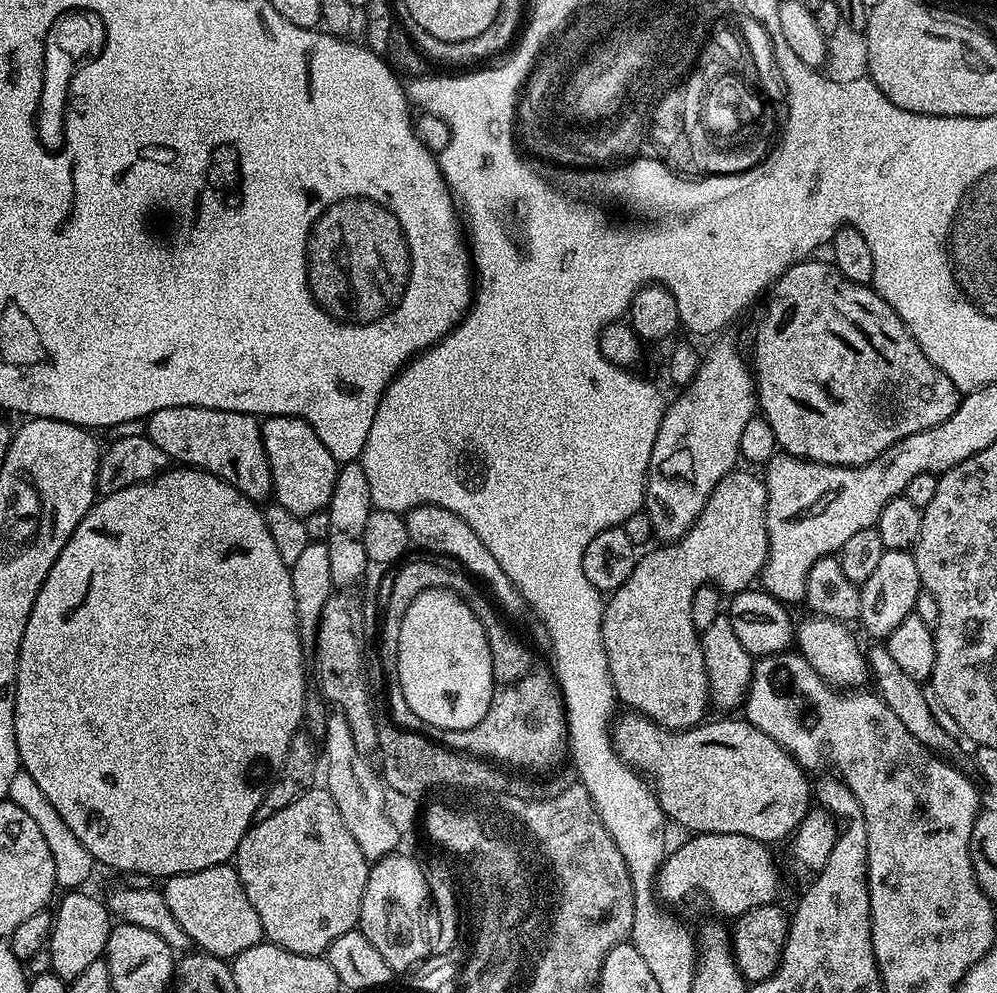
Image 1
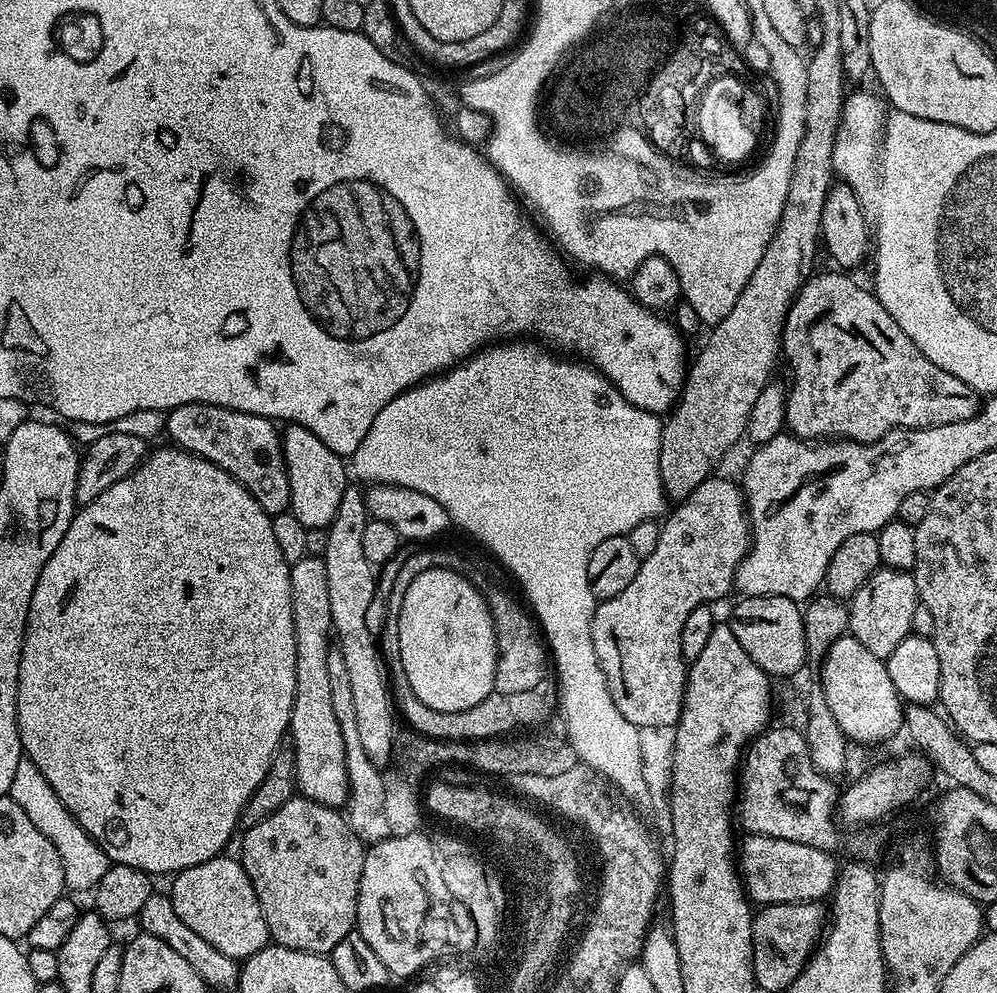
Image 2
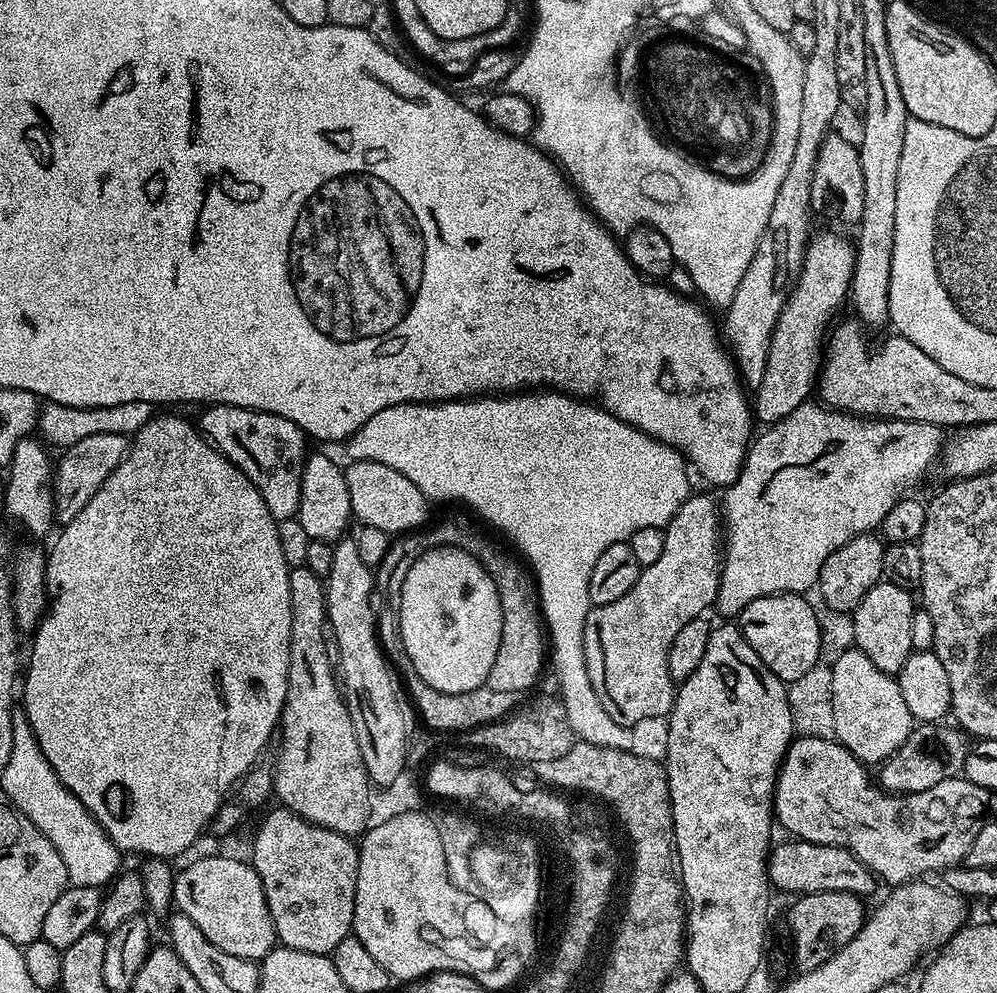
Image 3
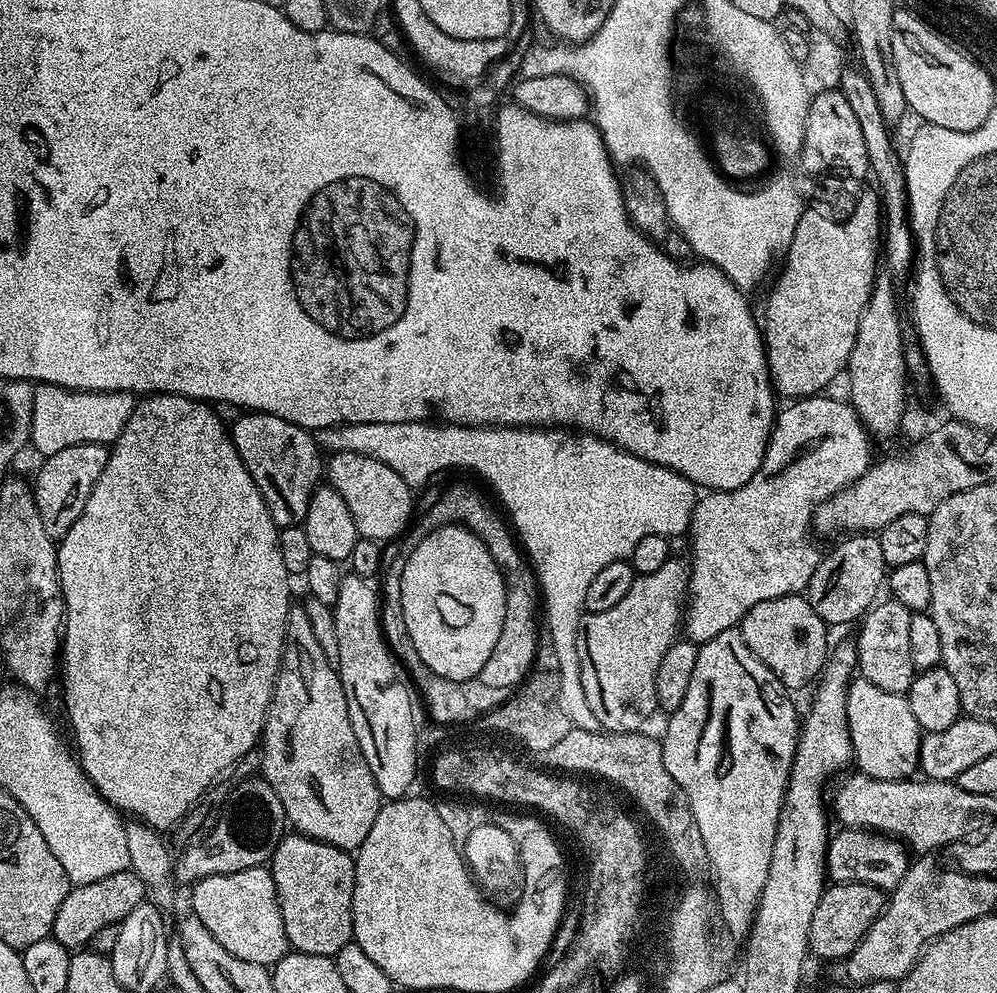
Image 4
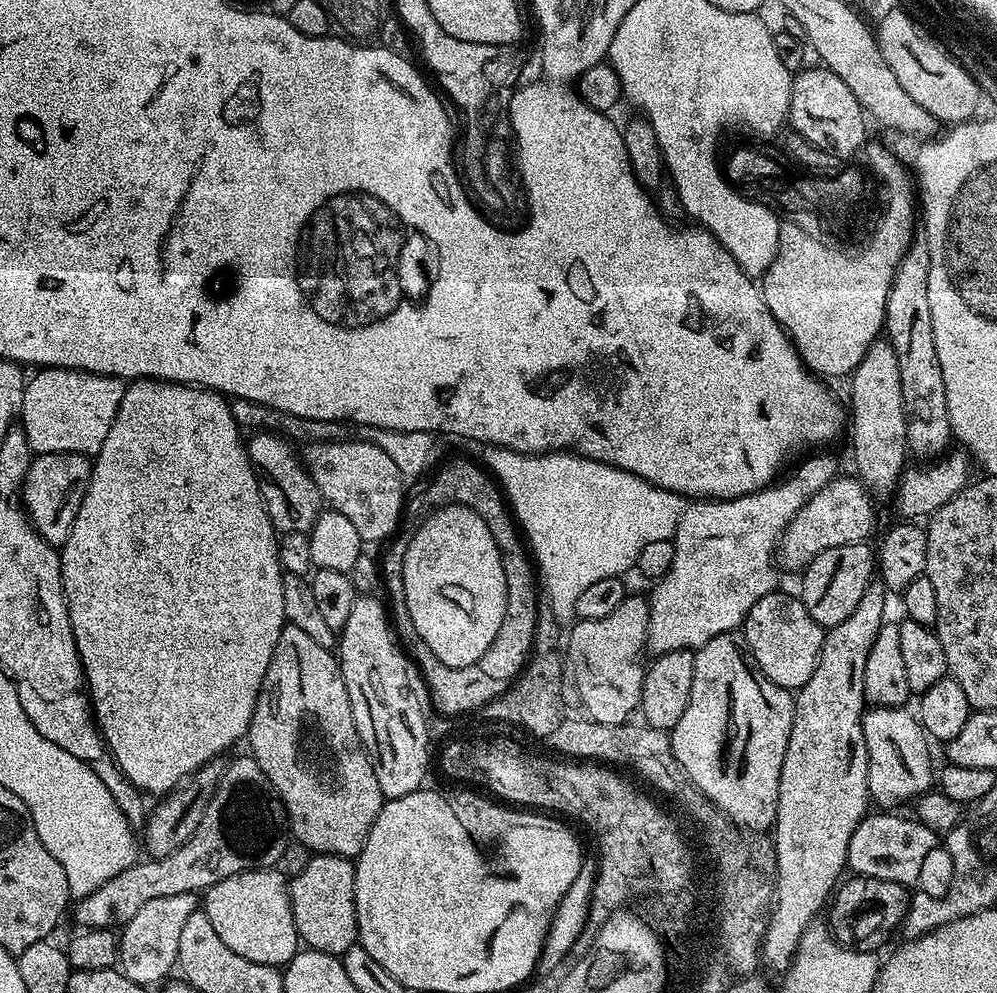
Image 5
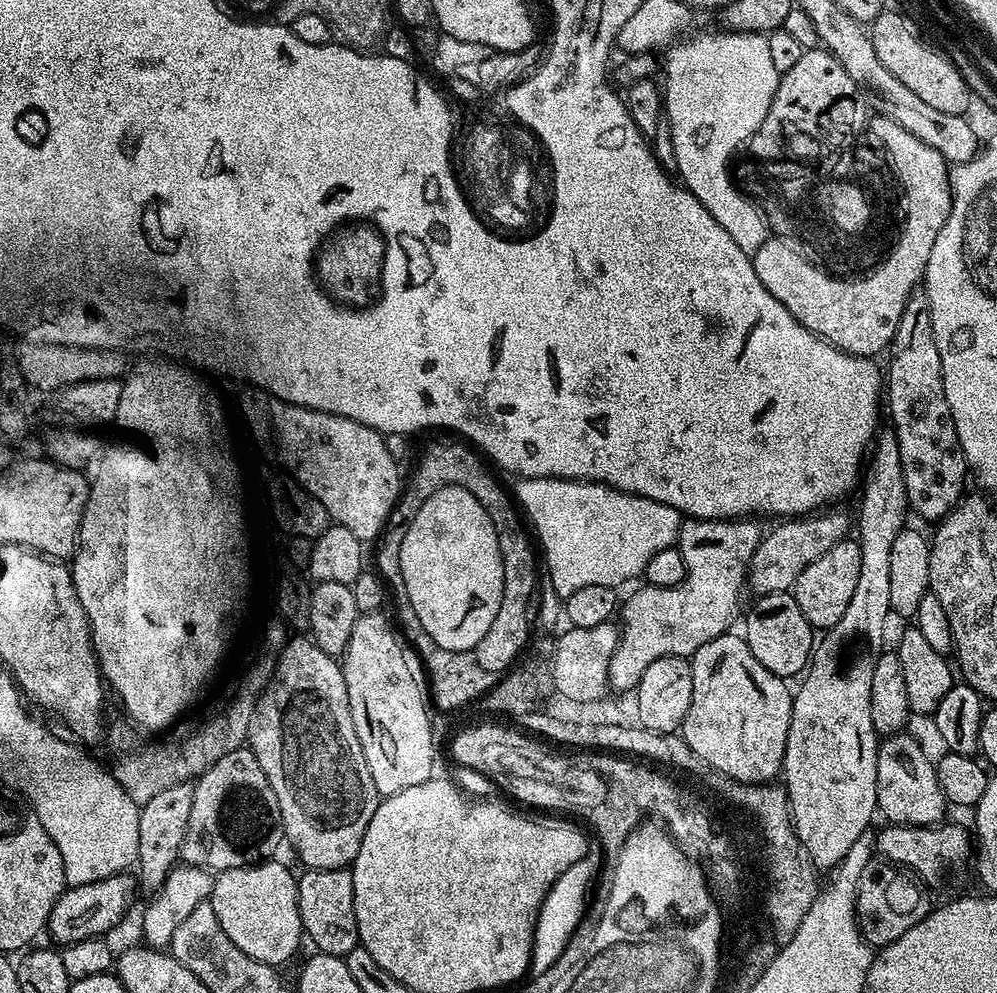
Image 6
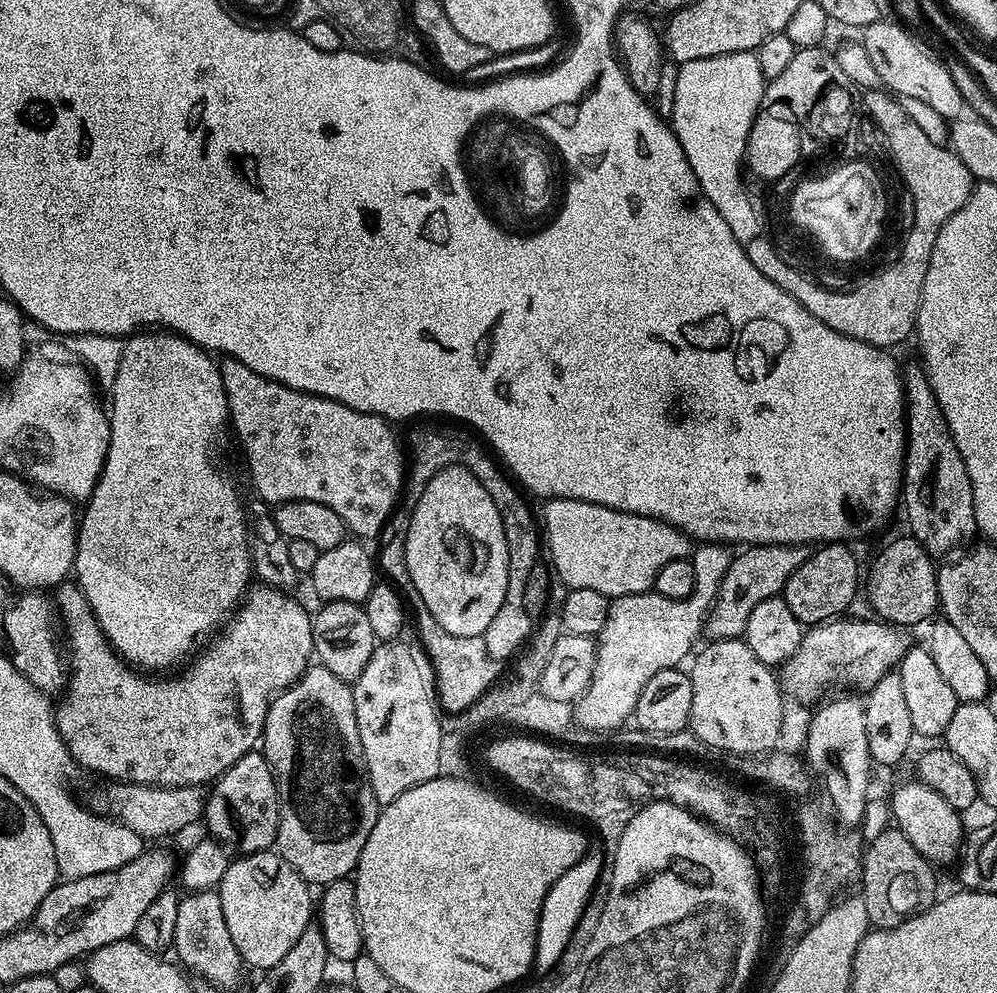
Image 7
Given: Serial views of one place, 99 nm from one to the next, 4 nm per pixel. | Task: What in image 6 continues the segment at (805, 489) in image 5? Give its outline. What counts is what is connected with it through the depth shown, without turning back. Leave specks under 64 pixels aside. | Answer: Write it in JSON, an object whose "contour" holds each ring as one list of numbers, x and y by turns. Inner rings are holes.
{"contour":[[752,518,738,520,693,520,689,519,680,529,678,547,686,562,686,578,683,584,669,588,653,588,643,586,628,601,623,601,622,616,624,624,620,641,614,650,614,658,610,658,608,683,613,689,631,693,638,686,642,674,646,674,646,666,650,662,658,662,658,658,682,656,691,658,702,646,706,646,714,638,725,635,729,631,732,619,740,608,740,591,745,591,748,579,748,566,752,563,752,555,758,545,762,528]]}

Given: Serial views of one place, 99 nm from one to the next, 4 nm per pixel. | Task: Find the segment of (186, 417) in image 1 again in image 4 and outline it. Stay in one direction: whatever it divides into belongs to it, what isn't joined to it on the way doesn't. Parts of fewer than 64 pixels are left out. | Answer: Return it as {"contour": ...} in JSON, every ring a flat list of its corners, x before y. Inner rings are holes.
{"contour":[[248,410,237,416,230,424,230,435,270,510,270,518,279,529,303,525,314,490,322,484,322,449,315,435,274,414]]}

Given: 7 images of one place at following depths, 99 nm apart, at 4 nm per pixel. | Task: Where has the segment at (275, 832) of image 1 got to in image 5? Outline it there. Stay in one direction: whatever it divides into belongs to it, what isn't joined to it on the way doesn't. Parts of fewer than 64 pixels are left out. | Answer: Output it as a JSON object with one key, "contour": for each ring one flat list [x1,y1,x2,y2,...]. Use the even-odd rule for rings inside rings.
{"contour":[[323,854,313,855,312,860,308,860,304,864,304,869,297,874,296,877,291,877,289,886,288,886,288,897,292,903,292,913,294,914,294,926,296,927,297,937,301,941,304,940,309,949,314,952,325,952,331,956,343,957,346,950,350,950,350,946,354,946,358,942,358,918,356,917,356,866,355,863,347,856,325,856]]}

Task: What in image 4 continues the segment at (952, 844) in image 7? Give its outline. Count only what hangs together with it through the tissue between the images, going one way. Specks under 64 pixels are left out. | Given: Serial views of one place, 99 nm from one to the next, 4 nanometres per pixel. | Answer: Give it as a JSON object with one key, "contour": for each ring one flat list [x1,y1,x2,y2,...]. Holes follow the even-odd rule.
{"contour":[[863,678,853,679,848,686,846,716,852,739,852,759,859,771,879,780,907,780,917,775,920,767,922,730,907,695,890,694]]}

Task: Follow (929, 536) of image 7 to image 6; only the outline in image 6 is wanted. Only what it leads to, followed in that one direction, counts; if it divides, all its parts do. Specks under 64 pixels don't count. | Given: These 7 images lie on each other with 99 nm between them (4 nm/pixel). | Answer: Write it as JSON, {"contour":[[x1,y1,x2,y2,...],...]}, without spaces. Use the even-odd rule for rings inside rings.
{"contour":[[923,290,913,292,902,310,898,330,894,330,892,343,886,349,886,412,892,415,891,431,896,433,898,454,902,454,902,478,906,478,908,507,924,520,939,522,965,495,964,479,969,479,970,469,964,460,962,446,958,442,958,430,954,430,954,418,950,414,950,402,946,402,946,390,942,382,942,358,938,358,938,346,934,342,932,311,928,308,928,294]]}

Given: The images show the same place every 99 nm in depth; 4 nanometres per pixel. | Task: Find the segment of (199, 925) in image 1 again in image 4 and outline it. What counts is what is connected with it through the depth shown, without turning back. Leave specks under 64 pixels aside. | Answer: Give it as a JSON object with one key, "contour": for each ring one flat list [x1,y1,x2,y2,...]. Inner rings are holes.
{"contour":[[267,867,238,870,234,874,207,876,191,885,190,892,192,892,191,915,196,916,198,922,202,922,202,926,206,926,206,930,210,930,210,934,214,934,214,938,218,938,218,942,222,942,222,946,226,946,226,950,234,954,234,958,275,966,289,952,290,945,286,938,286,930,282,926,282,914,274,890,274,878]]}

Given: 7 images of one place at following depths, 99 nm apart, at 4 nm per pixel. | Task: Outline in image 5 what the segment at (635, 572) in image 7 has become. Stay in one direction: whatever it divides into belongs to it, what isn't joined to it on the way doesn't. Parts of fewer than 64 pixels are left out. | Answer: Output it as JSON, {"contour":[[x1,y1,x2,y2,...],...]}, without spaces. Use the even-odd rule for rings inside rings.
{"contour":[[492,446,485,452,488,453,483,463,498,481,514,513,514,519,526,537,527,547,538,569,543,595,548,598,560,622,571,621,576,616,578,597,592,583,611,576,623,577,627,568,635,569,638,554,642,554,646,542,672,540,678,530,678,522,682,522,685,497,670,490,655,488,650,482,621,468,567,450,527,456,525,452]]}

